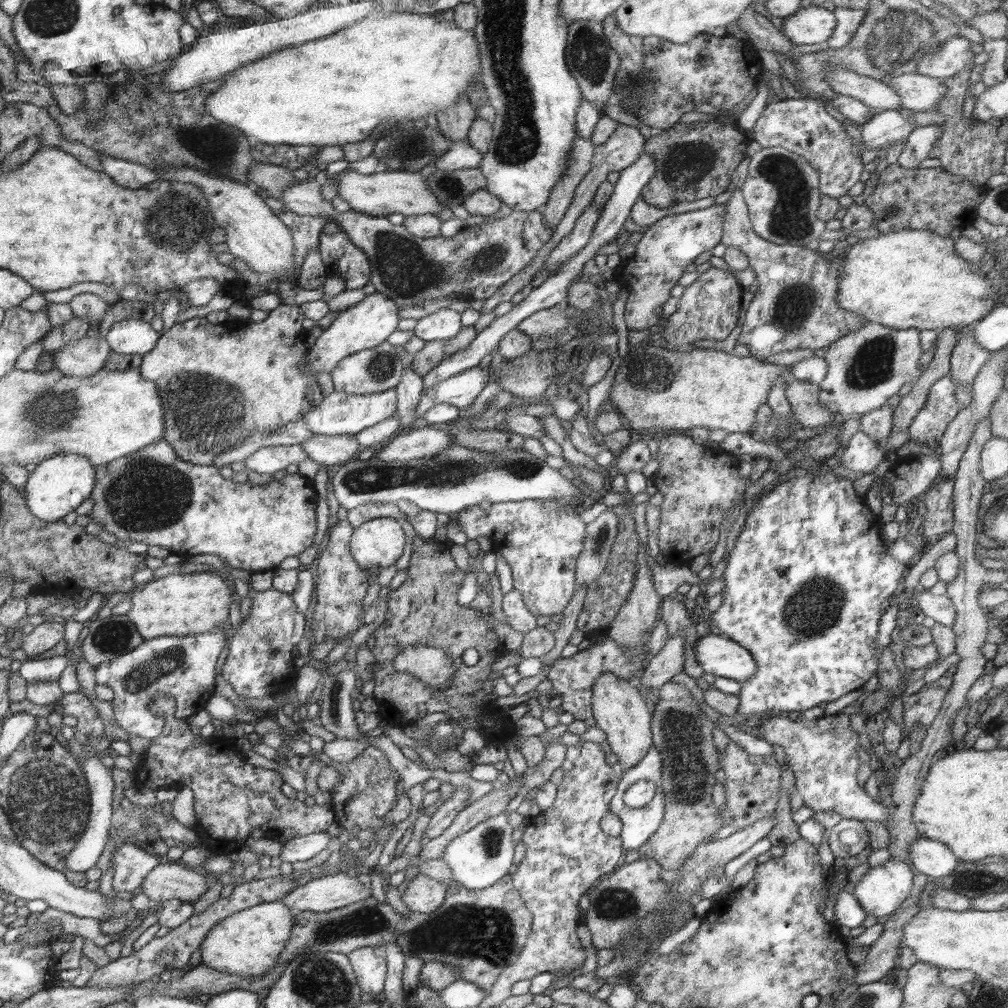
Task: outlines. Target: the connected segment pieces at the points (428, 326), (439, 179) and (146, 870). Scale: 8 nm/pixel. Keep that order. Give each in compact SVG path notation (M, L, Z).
M442 308L424 316L416 322L414 334L425 341L450 340L462 330L461 313L454 309Z
M434 168L432 175L425 179L428 190L440 200L444 207L461 206L473 192L486 186L486 177L479 168L440 170Z
M134 844L117 846L111 859L112 868L116 872L114 889L118 895L131 895L136 888L142 886L151 870L164 861L161 856L140 850Z

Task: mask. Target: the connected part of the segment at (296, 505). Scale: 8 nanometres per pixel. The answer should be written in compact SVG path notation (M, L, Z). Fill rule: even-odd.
M166 439L148 444L143 450L112 463L95 466L96 488L90 521L102 523L104 531L114 534L117 540L164 546L170 553L186 558L196 554L216 554L229 566L250 572L278 569L284 558L299 556L310 548L316 534L314 508L318 502L318 494L310 479L296 472L286 473L282 479L268 481L265 485L236 484L233 479L222 478L216 467L215 464L204 466L182 460Z

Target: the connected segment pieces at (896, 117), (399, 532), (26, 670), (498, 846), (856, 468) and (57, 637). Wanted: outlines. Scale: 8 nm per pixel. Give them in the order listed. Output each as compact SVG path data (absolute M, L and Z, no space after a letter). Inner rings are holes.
M897 109L885 110L870 117L859 126L860 142L864 148L882 149L907 140L918 125L910 123L908 116Z
M374 518L355 528L350 549L360 568L376 577L402 556L406 534L394 518Z
M66 655L53 656L42 660L23 661L17 672L27 680L27 683L42 683L58 681L66 666L68 666Z
M502 813L484 821L468 830L468 833L458 836L441 856L452 870L454 881L472 890L484 890L500 882L502 876L510 874L508 870L514 864L514 842L512 842L512 826L508 824L508 815Z
M862 431L850 438L846 449L841 449L837 458L844 468L852 470L856 476L872 473L882 462L888 452L880 449L878 442L870 439Z
M46 621L35 626L35 629L23 638L21 649L27 656L38 655L50 651L64 638L65 623Z

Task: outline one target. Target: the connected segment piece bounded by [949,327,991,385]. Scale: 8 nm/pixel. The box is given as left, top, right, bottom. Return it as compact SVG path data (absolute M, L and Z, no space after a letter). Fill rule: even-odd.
M972 327L968 334L964 334L958 340L953 352L951 353L951 369L949 374L953 381L958 384L970 385L976 376L987 364L991 352L983 348L974 339Z

